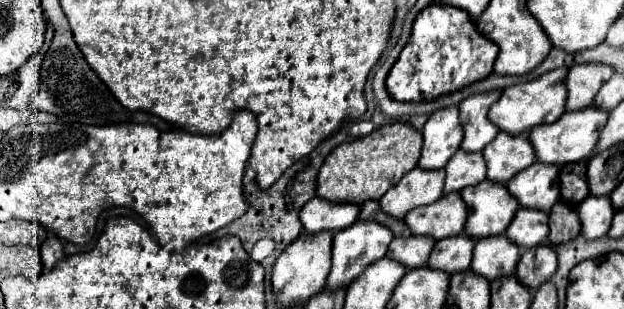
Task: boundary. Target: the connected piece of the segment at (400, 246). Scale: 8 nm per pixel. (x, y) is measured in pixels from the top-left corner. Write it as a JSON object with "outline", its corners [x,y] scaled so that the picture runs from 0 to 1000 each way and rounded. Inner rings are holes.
{"outline":[[[655,761],[655,767],[633,767],[623,793],[620,825],[633,832],[636,845],[646,845],[655,871],[675,864],[684,851],[688,819],[697,793],[694,767],[681,761]]]}

